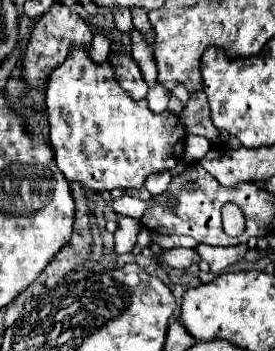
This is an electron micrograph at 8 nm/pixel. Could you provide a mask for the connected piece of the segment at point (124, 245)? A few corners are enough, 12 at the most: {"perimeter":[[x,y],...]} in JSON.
{"perimeter":[[123,216],[115,232],[115,254],[129,254],[141,224]]}

